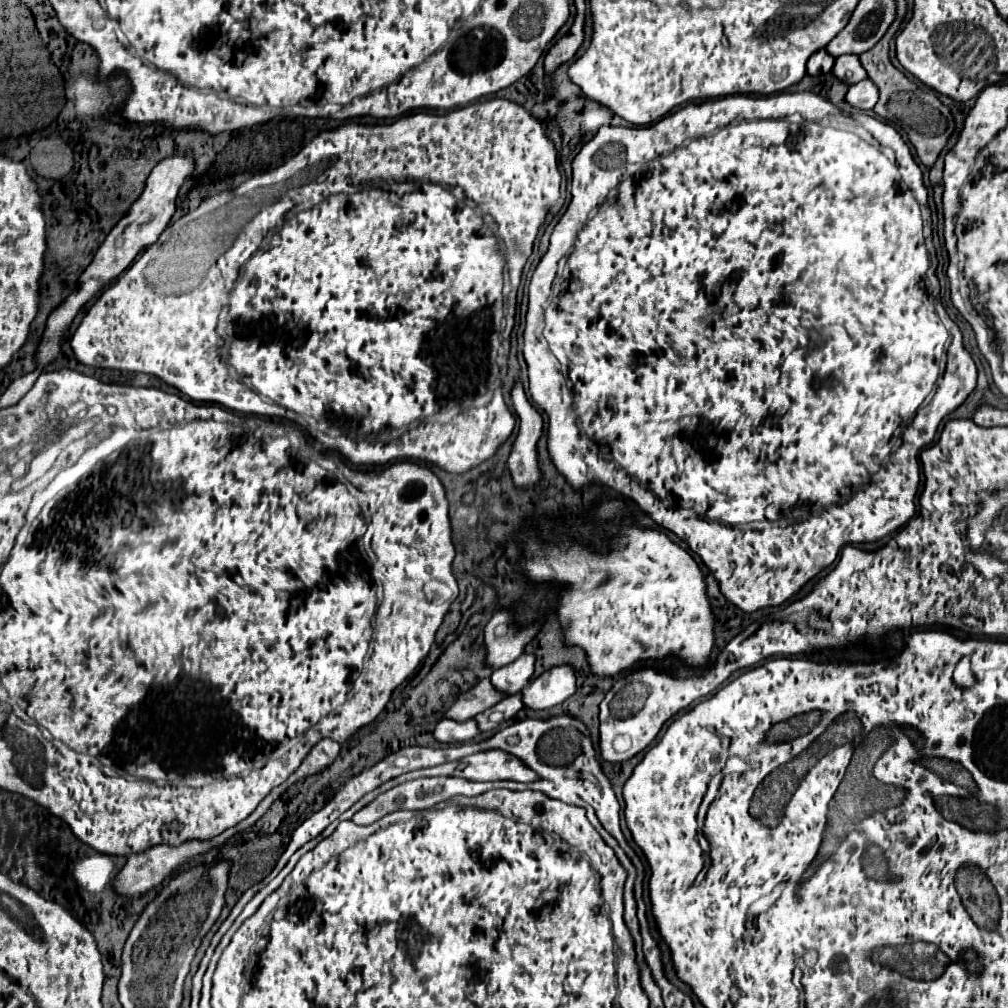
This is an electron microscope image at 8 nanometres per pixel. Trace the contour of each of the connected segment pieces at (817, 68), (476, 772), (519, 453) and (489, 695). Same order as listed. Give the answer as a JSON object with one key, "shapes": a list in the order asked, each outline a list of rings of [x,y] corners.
{"shapes":[[[[823,49],[813,53],[813,57],[809,57],[807,61],[807,75],[821,75],[821,73],[829,73],[833,67],[833,57],[829,57],[829,53],[825,53]]],[[[481,751],[481,753],[475,753],[475,755],[469,755],[469,757],[463,757],[459,761],[451,761],[451,763],[443,763],[443,765],[437,765],[437,767],[425,767],[425,769],[417,769],[417,771],[409,771],[409,773],[403,773],[387,783],[383,783],[381,787],[377,787],[375,791],[367,793],[367,799],[369,803],[379,795],[379,793],[385,793],[387,789],[403,783],[403,781],[411,781],[411,779],[419,779],[419,777],[461,777],[461,779],[467,779],[467,781],[537,781],[539,777],[525,769],[525,765],[521,765],[521,761],[517,761],[517,757],[505,753],[505,751]]],[[[519,379],[511,389],[511,401],[519,417],[519,433],[511,447],[509,469],[517,487],[529,487],[541,479],[541,471],[537,467],[537,441],[541,437],[543,419],[529,403]]],[[[481,679],[475,687],[471,687],[469,691],[461,693],[457,697],[457,701],[445,711],[445,719],[453,719],[453,721],[467,721],[471,717],[475,717],[477,713],[493,707],[497,701],[501,701],[501,693],[493,691],[493,685],[489,679]]]]}

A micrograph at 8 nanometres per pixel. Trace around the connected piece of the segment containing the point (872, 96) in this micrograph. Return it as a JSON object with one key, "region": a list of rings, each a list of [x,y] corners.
{"region":[[[865,79],[857,85],[851,85],[845,95],[845,101],[855,109],[873,109],[877,99],[879,99],[877,87],[869,79]]]}

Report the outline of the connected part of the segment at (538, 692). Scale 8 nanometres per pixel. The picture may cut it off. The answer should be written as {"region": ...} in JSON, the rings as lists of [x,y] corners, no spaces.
{"region":[[[569,665],[553,667],[551,671],[541,673],[521,691],[523,707],[541,711],[563,703],[575,693],[575,673]]]}

